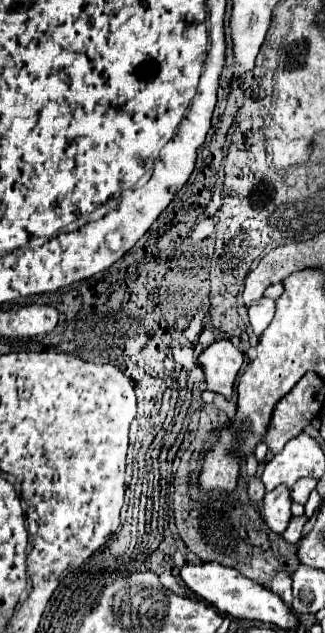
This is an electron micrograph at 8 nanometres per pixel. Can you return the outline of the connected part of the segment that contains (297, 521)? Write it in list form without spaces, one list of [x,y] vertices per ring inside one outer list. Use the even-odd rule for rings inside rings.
[[[294,516],[294,518],[290,520],[290,524],[288,524],[288,528],[284,530],[282,538],[284,538],[286,542],[290,542],[290,544],[298,544],[300,538],[302,538],[302,528],[304,528],[304,522],[306,522],[306,520],[308,520],[306,516]]]

